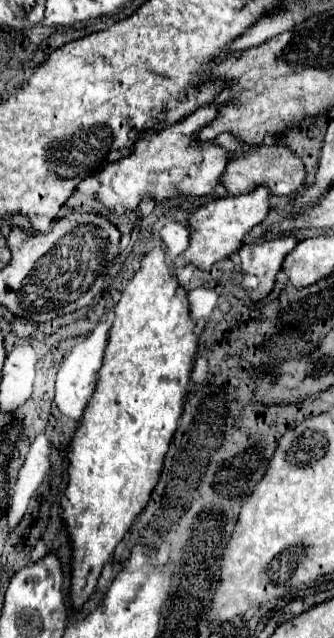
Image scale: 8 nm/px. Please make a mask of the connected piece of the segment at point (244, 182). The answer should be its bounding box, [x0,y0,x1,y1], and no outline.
[216,134,306,196]

